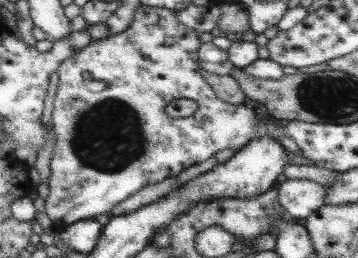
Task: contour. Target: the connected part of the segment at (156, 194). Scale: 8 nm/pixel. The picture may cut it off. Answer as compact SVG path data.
M176 174L176 176L170 176L170 178L164 178L164 180L156 182L156 184L148 184L148 186L144 186L144 188L140 188L138 192L131 194L128 198L122 200L122 202L116 204L116 206L112 206L109 210L109 215L119 216L128 214L141 206L157 202L177 185L177 175L178 174Z

